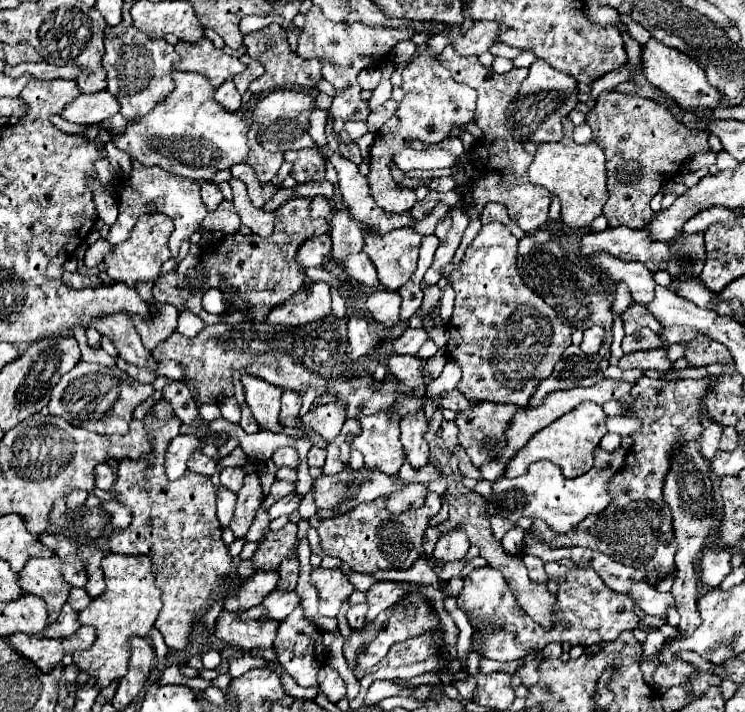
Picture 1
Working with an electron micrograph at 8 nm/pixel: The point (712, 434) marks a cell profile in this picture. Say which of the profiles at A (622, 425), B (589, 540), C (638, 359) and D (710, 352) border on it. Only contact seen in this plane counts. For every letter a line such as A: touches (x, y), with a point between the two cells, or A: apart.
A: apart
B: touches (702, 428)
C: apart
D: apart

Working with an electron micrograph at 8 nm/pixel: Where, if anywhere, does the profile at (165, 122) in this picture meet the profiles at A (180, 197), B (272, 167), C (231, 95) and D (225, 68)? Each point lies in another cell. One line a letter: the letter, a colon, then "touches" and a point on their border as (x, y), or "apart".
A: touches (165, 170)
B: touches (247, 143)
C: touches (220, 104)
D: touches (198, 73)

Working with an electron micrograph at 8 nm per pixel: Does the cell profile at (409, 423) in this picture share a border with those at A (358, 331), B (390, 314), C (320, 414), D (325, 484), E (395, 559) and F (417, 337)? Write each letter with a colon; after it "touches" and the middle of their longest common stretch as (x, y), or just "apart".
A: apart
B: apart
C: apart
D: touches (414, 468)
E: apart
F: apart

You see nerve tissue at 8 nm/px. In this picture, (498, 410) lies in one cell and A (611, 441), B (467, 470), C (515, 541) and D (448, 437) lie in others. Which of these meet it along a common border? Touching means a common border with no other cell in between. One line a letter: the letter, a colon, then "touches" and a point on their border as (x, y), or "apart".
A: apart
B: touches (469, 457)
C: apart
D: touches (456, 432)

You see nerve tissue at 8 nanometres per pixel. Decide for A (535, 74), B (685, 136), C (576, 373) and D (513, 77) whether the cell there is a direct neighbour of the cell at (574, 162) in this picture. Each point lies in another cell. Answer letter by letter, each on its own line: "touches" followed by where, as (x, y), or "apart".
A: touches (562, 134)
B: touches (604, 157)
C: apart
D: touches (531, 181)

